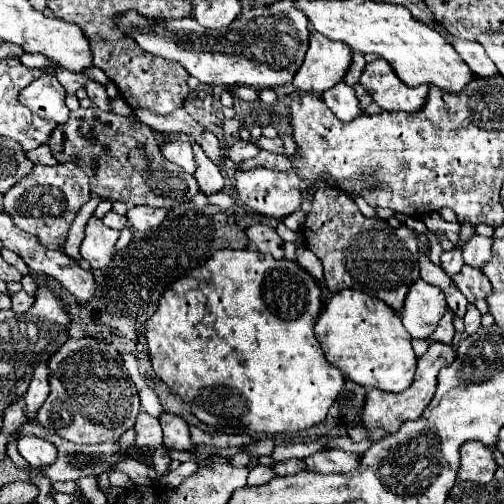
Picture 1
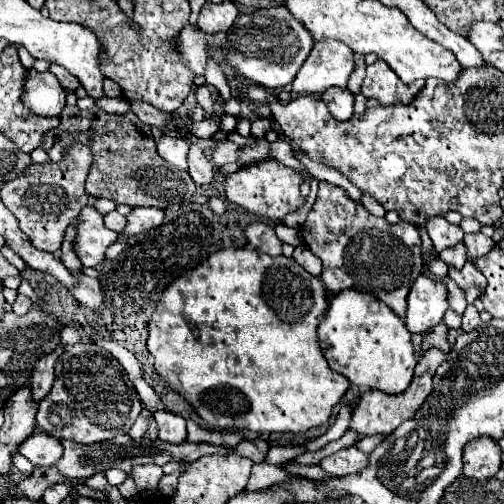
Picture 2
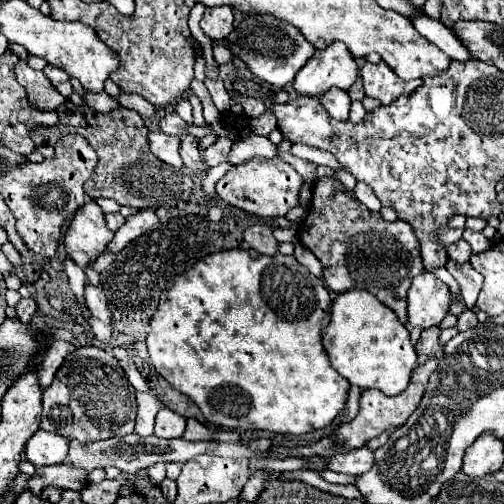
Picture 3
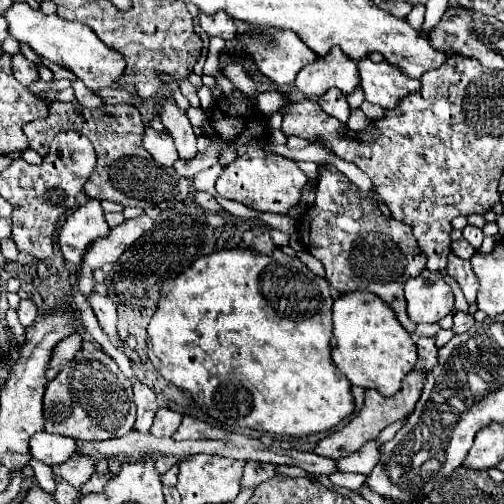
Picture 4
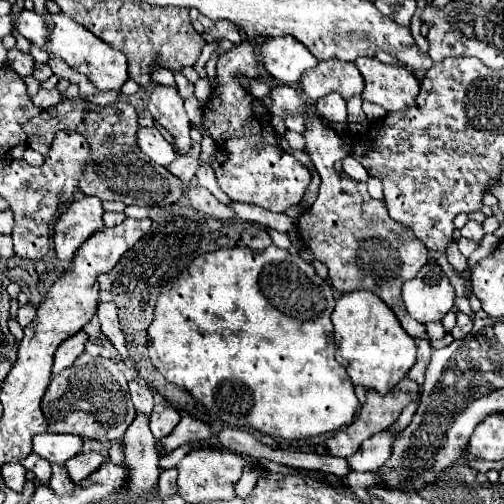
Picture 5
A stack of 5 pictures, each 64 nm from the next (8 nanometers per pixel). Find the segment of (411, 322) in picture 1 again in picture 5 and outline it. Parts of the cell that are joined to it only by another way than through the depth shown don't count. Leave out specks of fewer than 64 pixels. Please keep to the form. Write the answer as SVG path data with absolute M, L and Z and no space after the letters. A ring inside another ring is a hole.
M428 262L416 278L402 286L402 298L408 314L426 324L442 320L454 306L454 286L438 264Z

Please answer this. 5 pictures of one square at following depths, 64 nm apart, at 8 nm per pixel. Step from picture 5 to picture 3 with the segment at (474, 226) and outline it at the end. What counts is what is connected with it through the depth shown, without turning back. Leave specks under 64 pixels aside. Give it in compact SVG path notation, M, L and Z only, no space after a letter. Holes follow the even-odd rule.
M464 230L464 240L470 244L474 254L486 252L490 248L490 240L482 234L482 232L472 232L472 230Z

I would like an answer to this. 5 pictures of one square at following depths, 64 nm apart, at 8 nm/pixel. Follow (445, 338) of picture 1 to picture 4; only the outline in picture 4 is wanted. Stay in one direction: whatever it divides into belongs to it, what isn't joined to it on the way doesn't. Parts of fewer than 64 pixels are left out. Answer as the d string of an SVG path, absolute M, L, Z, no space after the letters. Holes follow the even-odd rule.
M418 338L416 342L418 348L418 362L416 362L416 370L420 368L432 368L438 362L438 348L434 344L434 338Z

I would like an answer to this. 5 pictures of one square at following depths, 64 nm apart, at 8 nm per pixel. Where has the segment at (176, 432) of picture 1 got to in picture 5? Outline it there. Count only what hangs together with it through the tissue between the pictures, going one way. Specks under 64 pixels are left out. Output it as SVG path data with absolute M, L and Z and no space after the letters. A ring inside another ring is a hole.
M156 404L154 410L152 410L152 416L150 416L150 430L154 434L156 440L168 436L176 424L180 422L180 414L176 408L168 406L168 404Z

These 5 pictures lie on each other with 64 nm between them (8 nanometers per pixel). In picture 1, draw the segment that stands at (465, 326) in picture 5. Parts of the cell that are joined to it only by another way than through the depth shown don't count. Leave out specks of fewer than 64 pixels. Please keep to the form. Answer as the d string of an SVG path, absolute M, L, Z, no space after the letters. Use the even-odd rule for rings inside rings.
M474 304L468 306L468 312L464 316L464 324L466 324L466 334L474 334L482 326L482 314Z

